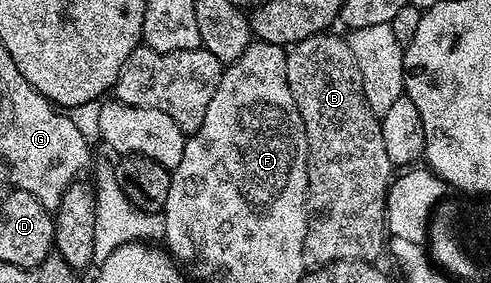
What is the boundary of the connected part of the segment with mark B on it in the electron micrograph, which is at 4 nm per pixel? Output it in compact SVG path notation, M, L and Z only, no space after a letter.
M334 31L312 35L300 43L289 46L286 54L286 70L288 71L288 83L293 88L296 107L300 111L300 119L304 123L308 139L308 191L306 192L306 238L304 239L306 264L310 267L321 267L337 261L377 262L379 260L377 257L381 255L382 251L384 253L384 246L388 241L386 195L392 180L392 166L388 159L388 151L384 148L381 120L370 110L364 99L364 87L360 79L360 71L356 67L356 59L350 50L350 42L345 36L337 37Z

